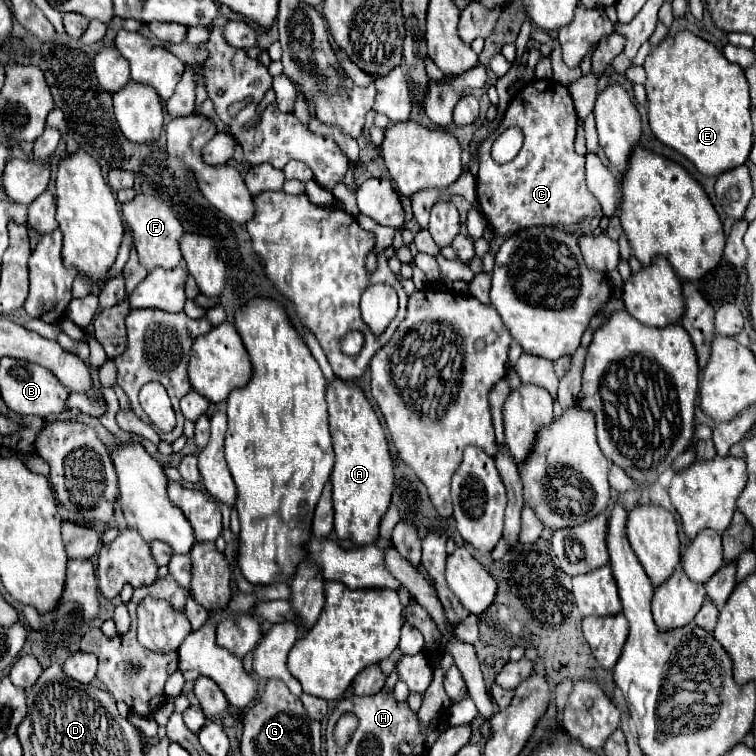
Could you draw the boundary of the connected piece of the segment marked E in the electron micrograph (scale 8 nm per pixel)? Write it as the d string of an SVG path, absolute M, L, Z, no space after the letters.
M683 30L667 36L645 60L647 114L657 140L691 160L703 176L719 176L741 166L753 144L749 84L739 64L731 64L707 40Z

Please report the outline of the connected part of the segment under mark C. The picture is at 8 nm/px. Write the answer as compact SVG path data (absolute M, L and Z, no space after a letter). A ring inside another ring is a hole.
M537 80L525 84L515 98L511 100L511 106L507 110L505 122L483 142L483 146L477 150L479 152L479 178L477 178L477 204L481 208L481 214L487 218L495 234L509 234L517 230L525 230L531 226L549 226L549 224L565 224L573 226L585 218L601 218L601 204L599 200L587 190L585 184L585 158L575 152L575 134L577 134L577 112L571 100L571 94L567 86L555 82L555 80L541 80L541 92L535 84ZM509 124L519 124L523 130L525 142L521 152L509 162L509 164L497 164L491 158L491 146L493 140L509 126Z

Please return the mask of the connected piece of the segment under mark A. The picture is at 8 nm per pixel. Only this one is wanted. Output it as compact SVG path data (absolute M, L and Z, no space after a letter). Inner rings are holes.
M335 380L327 386L329 430L333 436L335 466L331 474L333 508L335 508L335 534L351 540L357 546L369 546L379 538L381 518L385 516L393 494L393 464L387 440L379 418L367 402L361 388Z

